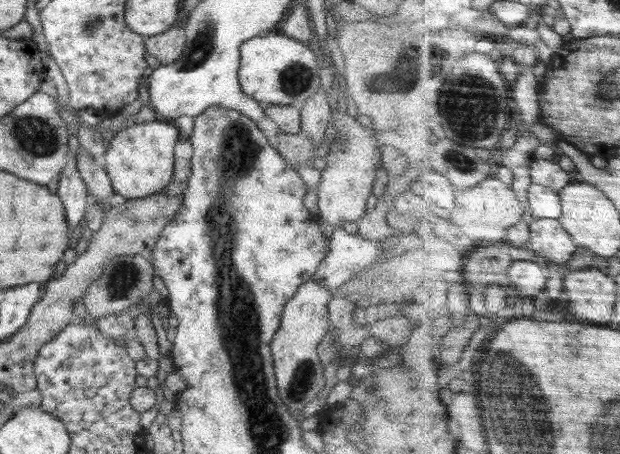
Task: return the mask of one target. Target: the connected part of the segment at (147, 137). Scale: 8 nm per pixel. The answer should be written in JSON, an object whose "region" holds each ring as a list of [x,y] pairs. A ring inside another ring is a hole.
{"region":[[[172,121],[131,122],[114,134],[108,134],[105,172],[117,197],[140,199],[165,191],[172,180],[178,129]]]}

